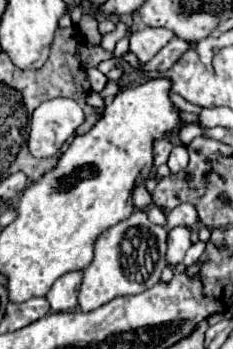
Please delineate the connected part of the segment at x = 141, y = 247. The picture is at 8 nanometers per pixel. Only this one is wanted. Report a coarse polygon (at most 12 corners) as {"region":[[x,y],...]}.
{"region":[[146,211],[104,231],[82,311],[160,281],[168,231]]}

